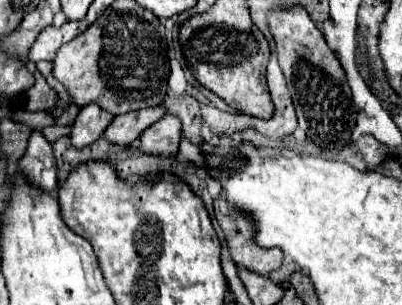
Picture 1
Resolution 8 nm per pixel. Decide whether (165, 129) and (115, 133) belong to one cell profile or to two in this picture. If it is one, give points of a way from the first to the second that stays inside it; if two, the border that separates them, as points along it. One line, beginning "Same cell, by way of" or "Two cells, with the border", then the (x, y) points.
Two cells, with the border (137, 145), (138, 138), (141, 136), (141, 133), (143, 133), (143, 131), (146, 131), (153, 123), (160, 121), (167, 114)

